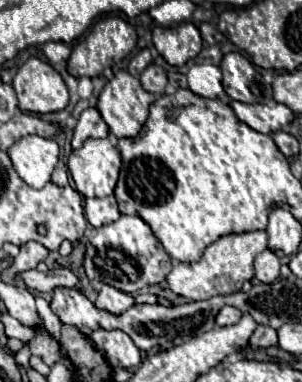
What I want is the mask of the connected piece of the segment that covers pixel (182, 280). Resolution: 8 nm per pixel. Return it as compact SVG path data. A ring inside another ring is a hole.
M265 230L221 236L219 240L215 240L213 244L209 244L205 248L201 262L195 262L195 264L177 262L167 276L169 288L187 300L207 300L213 296L227 296L227 294L239 292L241 284L255 276L253 260L265 248L267 248L267 232Z

